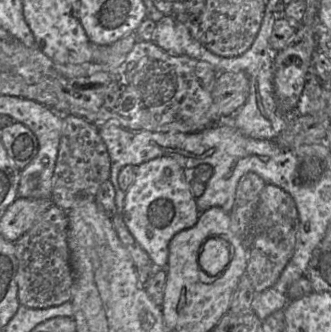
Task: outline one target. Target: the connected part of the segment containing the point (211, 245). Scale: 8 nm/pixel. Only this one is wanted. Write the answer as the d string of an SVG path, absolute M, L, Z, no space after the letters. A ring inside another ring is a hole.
M212 236L203 243L198 262L209 276L219 275L228 265L233 254L233 246L220 236Z

